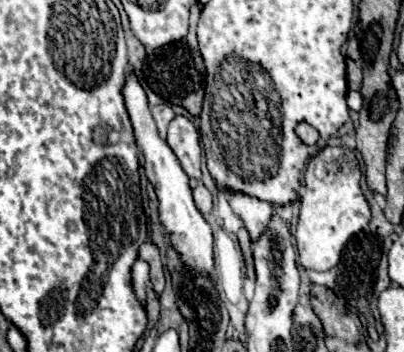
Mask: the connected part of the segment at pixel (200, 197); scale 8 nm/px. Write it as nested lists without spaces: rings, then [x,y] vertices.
[[[199,183],[199,185],[193,189],[193,197],[195,197],[197,209],[199,209],[203,215],[209,215],[209,211],[211,211],[211,193],[209,193],[209,189],[207,189],[203,183]]]

